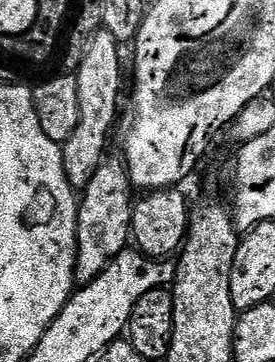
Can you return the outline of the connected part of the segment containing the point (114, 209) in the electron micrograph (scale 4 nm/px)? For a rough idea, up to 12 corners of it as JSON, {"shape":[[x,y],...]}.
{"shape":[[105,154],[78,199],[76,274],[96,279],[125,246],[134,184]]}

